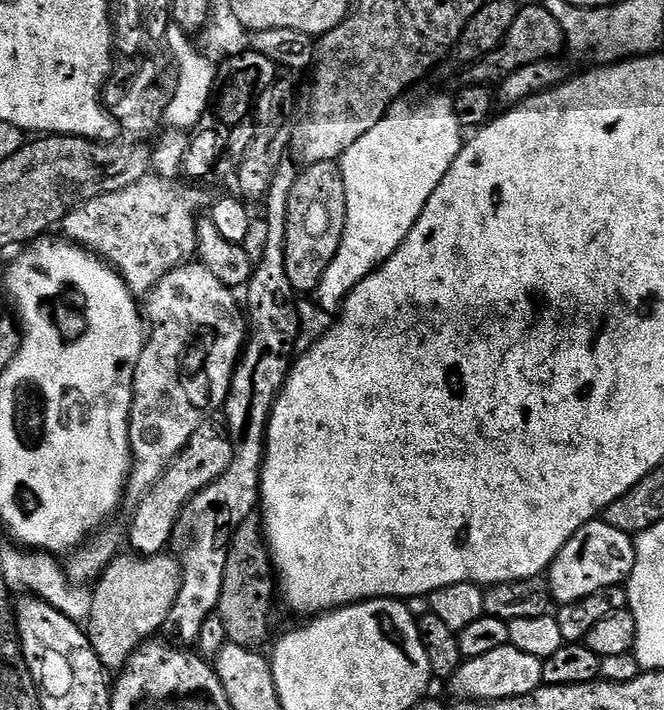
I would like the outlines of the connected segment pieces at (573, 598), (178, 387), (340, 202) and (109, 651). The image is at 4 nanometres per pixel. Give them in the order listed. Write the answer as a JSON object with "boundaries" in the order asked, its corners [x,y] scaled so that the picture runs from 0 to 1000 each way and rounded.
{"boundaries":[[[[908,730],[892,732],[883,741],[877,741],[877,746],[870,746],[870,752],[864,752],[864,758],[858,758],[858,763],[852,763],[852,769],[846,769],[846,775],[840,775],[834,792],[825,799],[822,815],[825,828],[831,834],[833,846],[839,852],[863,851],[877,842],[889,842],[889,837],[901,837],[901,831],[908,828],[938,824],[955,803],[956,779],[958,769],[947,751],[919,741]]],[[[300,369],[273,372],[250,386],[244,397],[238,397],[238,403],[223,413],[220,445],[226,452],[226,466],[208,504],[199,545],[199,582],[193,590],[193,615],[199,630],[199,656],[190,683],[194,700],[215,699],[232,685],[232,679],[238,679],[238,673],[252,662],[253,652],[277,632],[292,606],[307,596],[315,585],[313,573],[324,563],[336,565],[346,549],[370,483],[370,456],[349,417],[354,417],[351,407],[328,397],[328,392],[322,392],[322,386],[316,386]]],[[[505,225],[465,231],[447,246],[443,268],[434,275],[431,296],[431,392],[449,414],[474,413],[485,397],[485,386],[503,369],[521,318],[521,256]]],[[[191,782],[173,783],[143,818],[137,830],[139,858],[130,875],[136,910],[142,910],[142,921],[148,921],[154,938],[169,949],[190,939],[205,914],[245,886],[274,828],[274,803],[264,782]]]]}

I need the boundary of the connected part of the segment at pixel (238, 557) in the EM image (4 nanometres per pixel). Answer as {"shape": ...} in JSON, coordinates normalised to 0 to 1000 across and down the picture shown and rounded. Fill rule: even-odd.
{"shape":[[[375,730],[361,737],[355,754],[349,756],[349,770],[343,773],[340,808],[334,820],[334,842],[328,865],[340,876],[340,893],[348,906],[390,914],[392,906],[410,885],[410,844],[417,844],[419,823],[413,815],[413,801],[404,780],[401,762],[390,731]]]}

